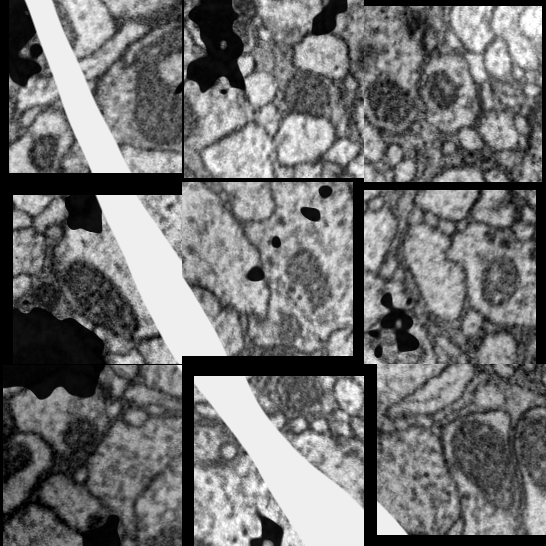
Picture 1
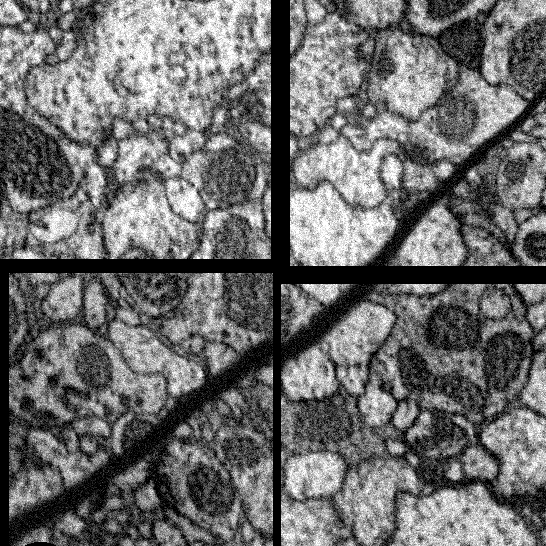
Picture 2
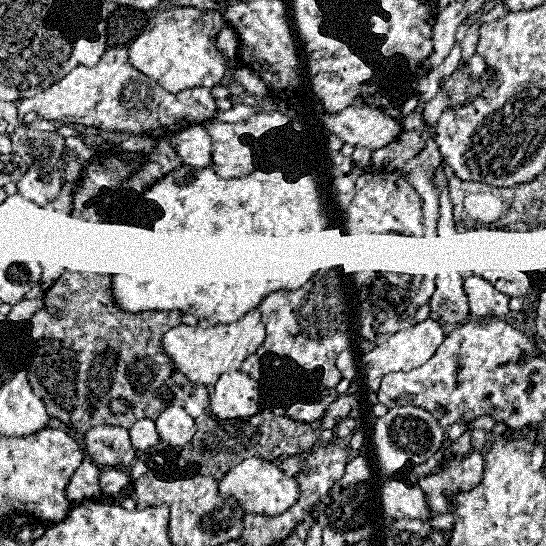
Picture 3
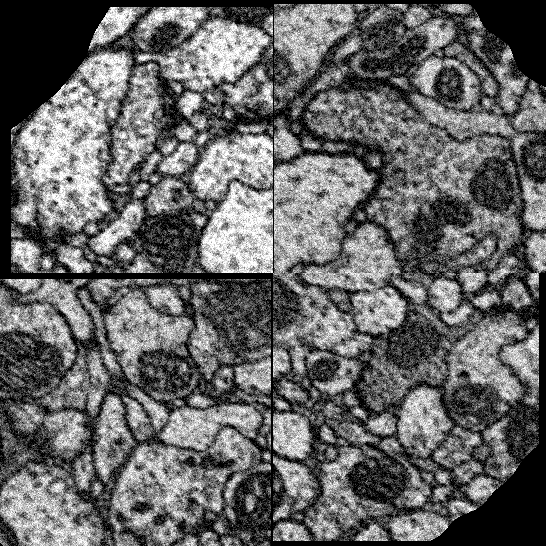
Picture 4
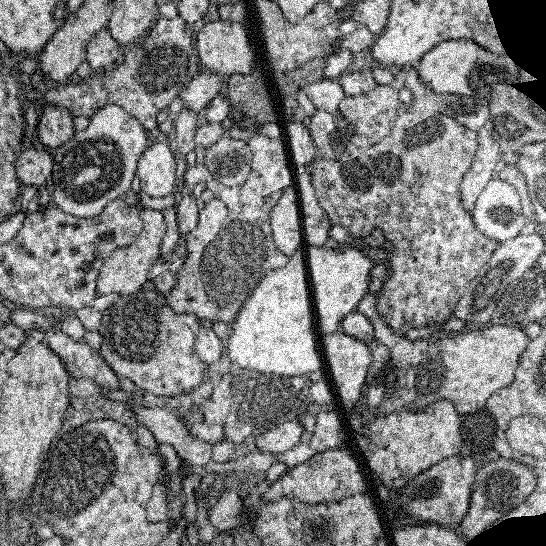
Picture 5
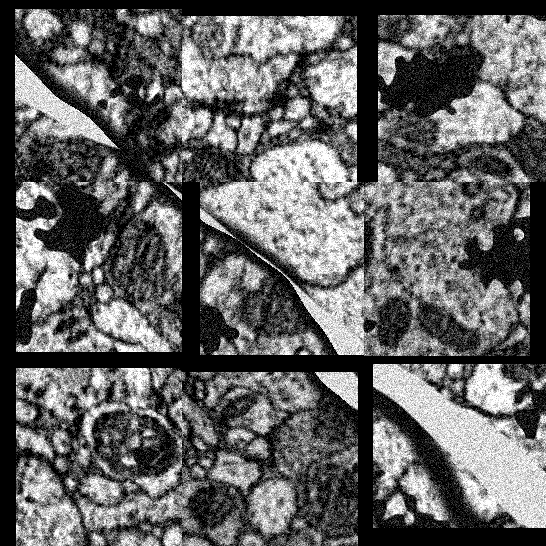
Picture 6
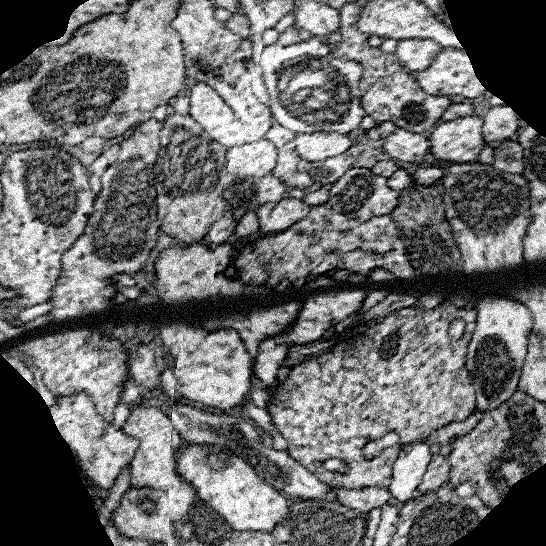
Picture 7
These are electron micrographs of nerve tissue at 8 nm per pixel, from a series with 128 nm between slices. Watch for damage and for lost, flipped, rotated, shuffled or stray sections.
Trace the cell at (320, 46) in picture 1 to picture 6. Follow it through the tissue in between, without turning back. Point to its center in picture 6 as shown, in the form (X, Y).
(271, 508)

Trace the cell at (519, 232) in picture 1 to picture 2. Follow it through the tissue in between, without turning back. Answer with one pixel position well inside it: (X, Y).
(95, 427)

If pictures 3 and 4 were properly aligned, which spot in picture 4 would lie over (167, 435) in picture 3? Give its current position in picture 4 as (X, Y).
(454, 298)

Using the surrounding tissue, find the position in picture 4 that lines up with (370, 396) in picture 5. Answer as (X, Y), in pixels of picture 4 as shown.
(238, 116)

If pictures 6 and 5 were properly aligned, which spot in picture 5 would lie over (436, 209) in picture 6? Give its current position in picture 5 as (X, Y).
(430, 263)

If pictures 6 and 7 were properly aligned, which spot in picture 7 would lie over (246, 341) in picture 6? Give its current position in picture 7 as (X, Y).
(300, 229)

